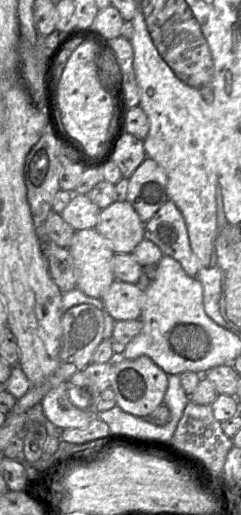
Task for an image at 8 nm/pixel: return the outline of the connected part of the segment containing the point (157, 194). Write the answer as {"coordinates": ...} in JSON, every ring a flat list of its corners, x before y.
{"coordinates":[[146,157,129,178,127,201,144,223,169,200,167,186,165,170,151,157]]}

